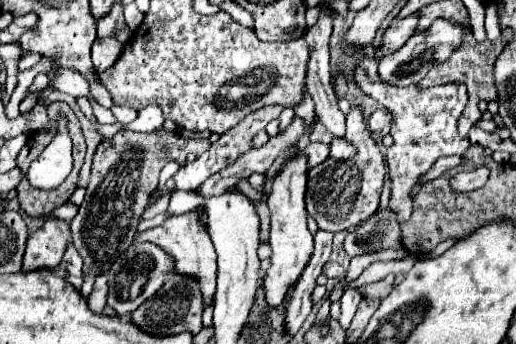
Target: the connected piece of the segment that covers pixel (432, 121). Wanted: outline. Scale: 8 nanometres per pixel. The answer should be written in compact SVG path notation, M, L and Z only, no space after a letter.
M364 56L360 60L360 64L352 70L354 82L356 86L370 96L372 100L376 100L380 106L386 106L388 110L392 110L392 114L396 116L392 128L390 128L390 136L394 138L394 144L388 148L386 154L386 164L388 164L388 176L392 182L390 188L390 210L396 214L398 224L406 222L408 216L412 216L412 200L408 196L408 192L412 190L412 186L416 184L418 176L424 174L426 170L430 170L430 166L446 154L464 154L470 146L468 138L462 138L458 134L458 118L462 116L462 110L468 102L468 94L464 84L442 84L436 88L418 88L414 84L402 88L402 86L388 86L388 84L380 84L378 80L378 62L374 58Z

